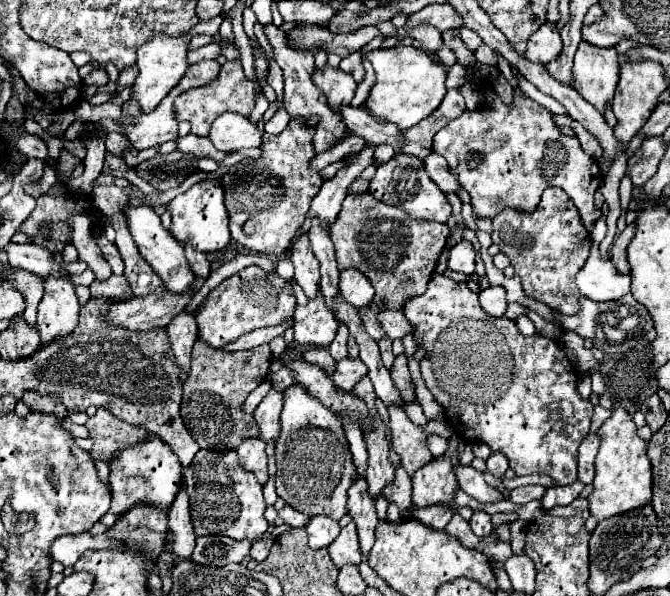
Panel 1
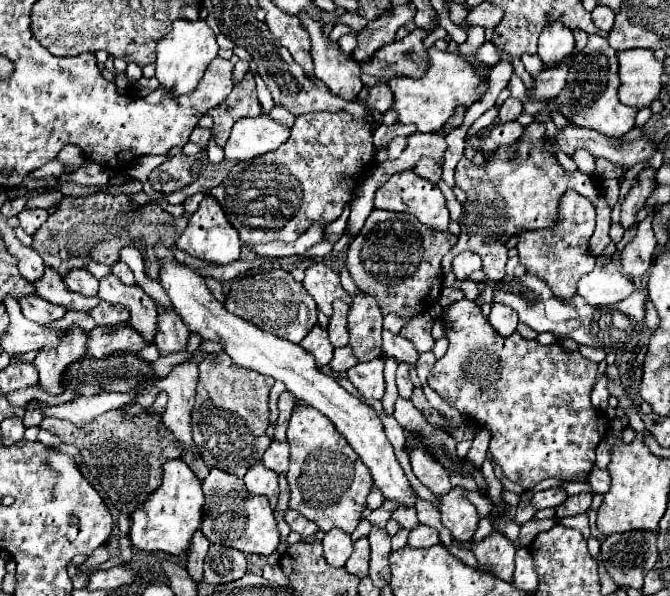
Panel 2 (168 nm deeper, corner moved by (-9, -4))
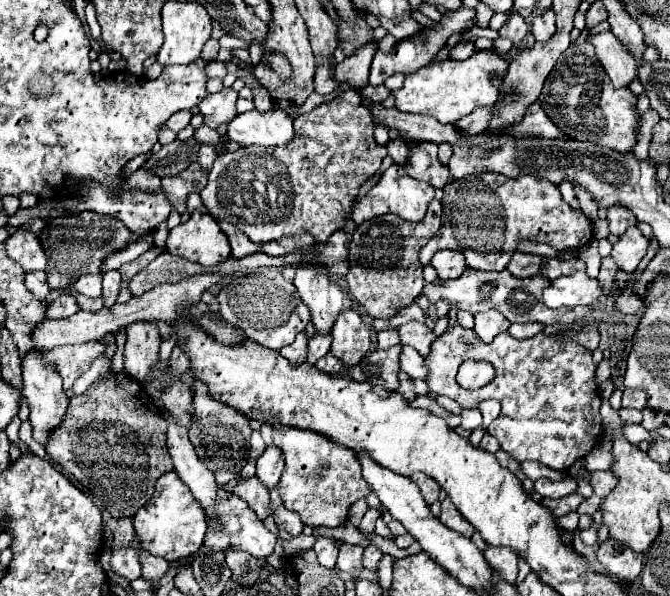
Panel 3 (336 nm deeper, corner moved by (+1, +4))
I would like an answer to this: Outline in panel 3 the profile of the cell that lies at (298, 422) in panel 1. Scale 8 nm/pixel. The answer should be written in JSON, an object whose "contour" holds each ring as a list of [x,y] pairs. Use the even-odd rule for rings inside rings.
{"contour":[[[277,423],[273,445],[277,445],[285,457],[285,469],[277,485],[283,505],[291,511],[297,511],[305,525],[339,527],[347,521],[349,507],[357,499],[363,499],[371,493],[369,485],[365,485],[361,477],[357,455],[317,431]]]}

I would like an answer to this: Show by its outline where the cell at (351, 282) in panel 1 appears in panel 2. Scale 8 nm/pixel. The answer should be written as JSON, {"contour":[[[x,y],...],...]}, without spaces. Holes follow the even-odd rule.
{"contour":[[[359,293],[349,309],[349,347],[359,361],[371,361],[381,355],[383,315],[375,297]]]}

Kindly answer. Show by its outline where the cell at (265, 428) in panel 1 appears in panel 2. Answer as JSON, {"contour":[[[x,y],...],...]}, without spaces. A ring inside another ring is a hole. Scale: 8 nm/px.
{"contour":[[[273,441],[269,445],[269,449],[263,455],[263,465],[271,471],[275,471],[277,475],[285,475],[287,473],[287,465],[289,465],[289,443],[277,443]]]}

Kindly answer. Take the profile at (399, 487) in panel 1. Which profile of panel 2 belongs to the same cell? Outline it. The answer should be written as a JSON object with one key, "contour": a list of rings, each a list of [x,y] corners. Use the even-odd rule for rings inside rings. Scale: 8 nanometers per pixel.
{"contour":[[[399,507],[395,513],[393,513],[393,519],[407,531],[415,529],[415,525],[419,525],[419,519],[417,519],[417,511],[415,509],[409,509],[409,507]]]}

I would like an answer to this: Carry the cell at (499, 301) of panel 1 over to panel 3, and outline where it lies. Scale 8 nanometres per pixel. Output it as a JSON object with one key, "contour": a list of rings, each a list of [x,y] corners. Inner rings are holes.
{"contour":[[[489,309],[485,313],[477,313],[475,315],[475,333],[481,337],[481,341],[491,343],[495,335],[499,335],[501,331],[507,331],[511,323],[495,309]]]}

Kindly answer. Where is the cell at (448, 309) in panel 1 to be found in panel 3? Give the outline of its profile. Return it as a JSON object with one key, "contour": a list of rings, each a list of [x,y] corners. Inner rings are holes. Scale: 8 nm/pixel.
{"contour":[[[455,323],[451,329],[447,329],[441,337],[435,339],[429,355],[425,357],[425,365],[429,369],[425,377],[429,389],[437,395],[447,395],[455,399],[463,409],[475,409],[485,399],[497,399],[501,403],[501,413],[489,425],[489,435],[497,437],[501,449],[507,451],[519,463],[539,461],[549,469],[563,471],[569,469],[577,459],[583,459],[597,445],[597,437],[601,433],[601,397],[597,393],[595,383],[591,383],[597,365],[591,361],[591,351],[575,341],[559,341],[557,335],[543,333],[537,333],[529,339],[515,339],[509,333],[499,333],[493,339],[493,343],[483,343],[473,329],[465,329],[459,323]],[[467,359],[491,363],[495,367],[493,381],[481,389],[463,389],[455,381],[455,375],[459,365]]]}

